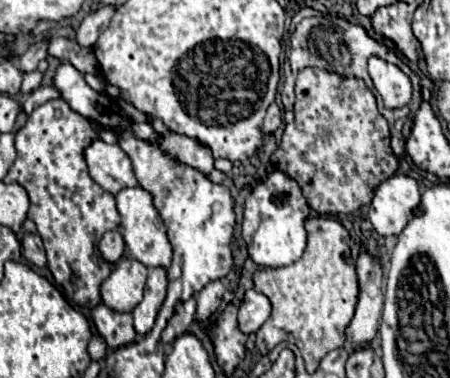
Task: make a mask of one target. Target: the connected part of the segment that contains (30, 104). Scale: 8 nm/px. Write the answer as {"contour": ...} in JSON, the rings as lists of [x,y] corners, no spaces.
{"contour":[[[41,86],[31,93],[23,104],[22,109],[26,114],[31,114],[41,104],[55,97],[56,99],[60,98],[60,93],[56,89],[49,86]]]}

